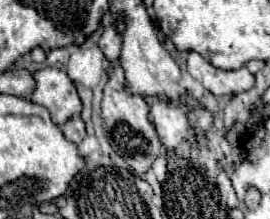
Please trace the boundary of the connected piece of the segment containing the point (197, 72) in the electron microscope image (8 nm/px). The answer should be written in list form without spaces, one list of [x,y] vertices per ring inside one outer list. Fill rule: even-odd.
[[[188,53],[188,73],[216,97],[236,95],[254,87],[254,75],[246,67],[240,67],[236,71],[222,71],[212,67],[198,53]]]

